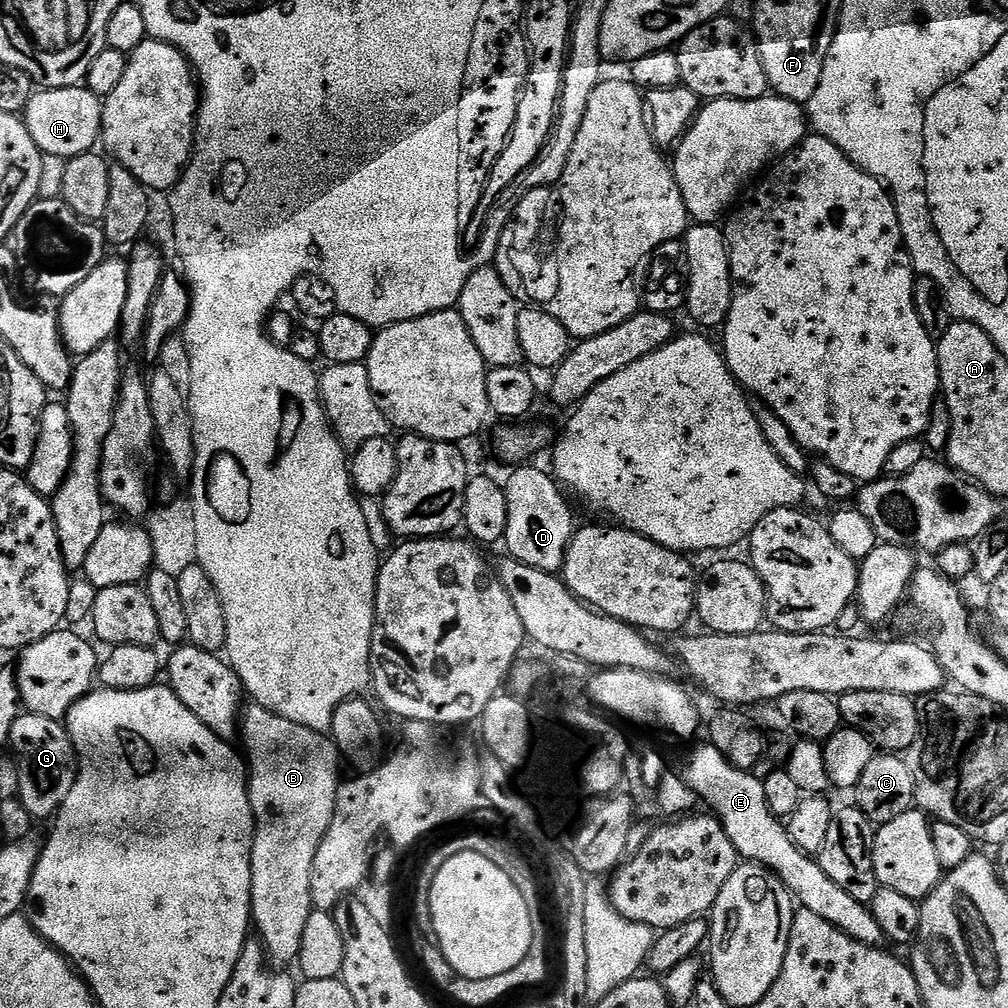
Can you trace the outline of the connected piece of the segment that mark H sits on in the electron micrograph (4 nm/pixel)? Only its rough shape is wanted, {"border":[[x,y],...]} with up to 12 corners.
{"border":[[87,86],[33,91],[22,113],[41,153],[82,156],[102,136]]}

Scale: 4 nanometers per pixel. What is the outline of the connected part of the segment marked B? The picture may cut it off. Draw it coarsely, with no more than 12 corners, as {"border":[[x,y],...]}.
{"border":[[242,712],[252,924],[297,959],[342,783],[325,733]]}

